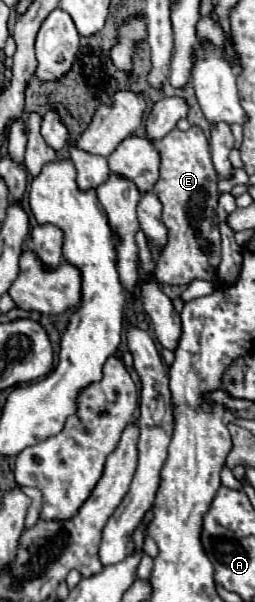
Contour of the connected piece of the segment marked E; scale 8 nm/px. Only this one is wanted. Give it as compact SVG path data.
M198 126L182 132L174 128L162 140L156 142L162 156L160 178L154 184L154 192L162 202L162 222L168 228L168 242L156 266L156 280L160 284L188 284L196 278L212 280L216 266L220 264L220 230L214 220L218 202L218 174L210 160L210 146L204 132Z

